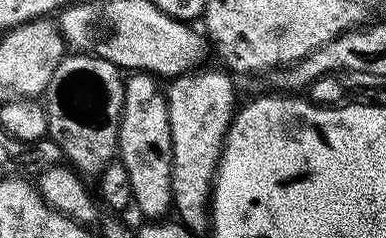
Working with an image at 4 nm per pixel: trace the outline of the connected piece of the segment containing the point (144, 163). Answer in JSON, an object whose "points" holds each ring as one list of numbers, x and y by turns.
{"points":[[134,71,125,78,126,98,122,108,122,122,118,132,118,157,123,167,127,169,128,179,133,193,133,204,146,219,162,219,172,209,175,200,176,186,172,183,172,167,174,166,174,144,170,134,170,107,163,86,158,86,159,78,149,71]]}

